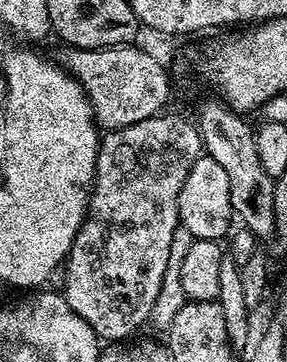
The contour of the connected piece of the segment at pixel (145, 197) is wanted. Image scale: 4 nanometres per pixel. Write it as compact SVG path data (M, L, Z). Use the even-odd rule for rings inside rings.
M160 112L149 120L129 124L129 128L106 131L100 137L95 181L89 187L87 199L87 215L83 217L75 243L65 259L65 297L69 308L93 328L100 340L108 343L130 339L138 326L148 325L169 263L169 244L173 244L173 232L180 226L181 184L185 184L189 168L204 153L196 123L167 113Z

